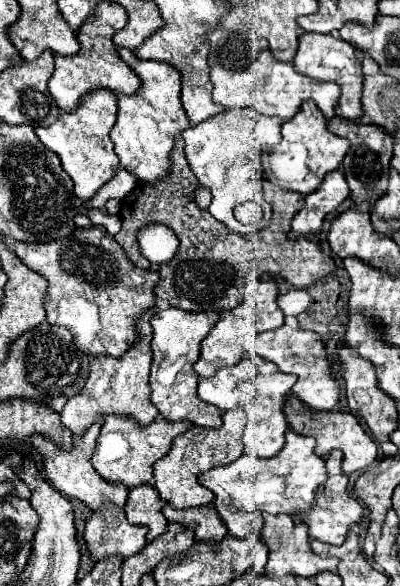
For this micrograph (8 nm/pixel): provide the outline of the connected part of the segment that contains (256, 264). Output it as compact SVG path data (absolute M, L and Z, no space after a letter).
M181 138L175 142L171 162L173 170L167 178L159 180L155 186L139 184L121 200L119 216L123 220L123 228L119 234L115 234L115 240L127 252L129 260L137 268L147 268L147 258L141 254L137 244L137 232L147 224L165 224L175 232L181 242L179 250L171 262L161 264L161 280L155 286L157 298L169 302L169 306L187 312L229 312L243 302L245 284L249 280L283 280L293 288L307 288L335 270L333 258L325 256L317 244L309 242L307 238L287 238L291 218L303 206L301 194L281 190L279 186L265 180L265 200L273 206L271 224L259 234L233 234L207 210L195 204L195 190L199 188L199 180L185 160Z

